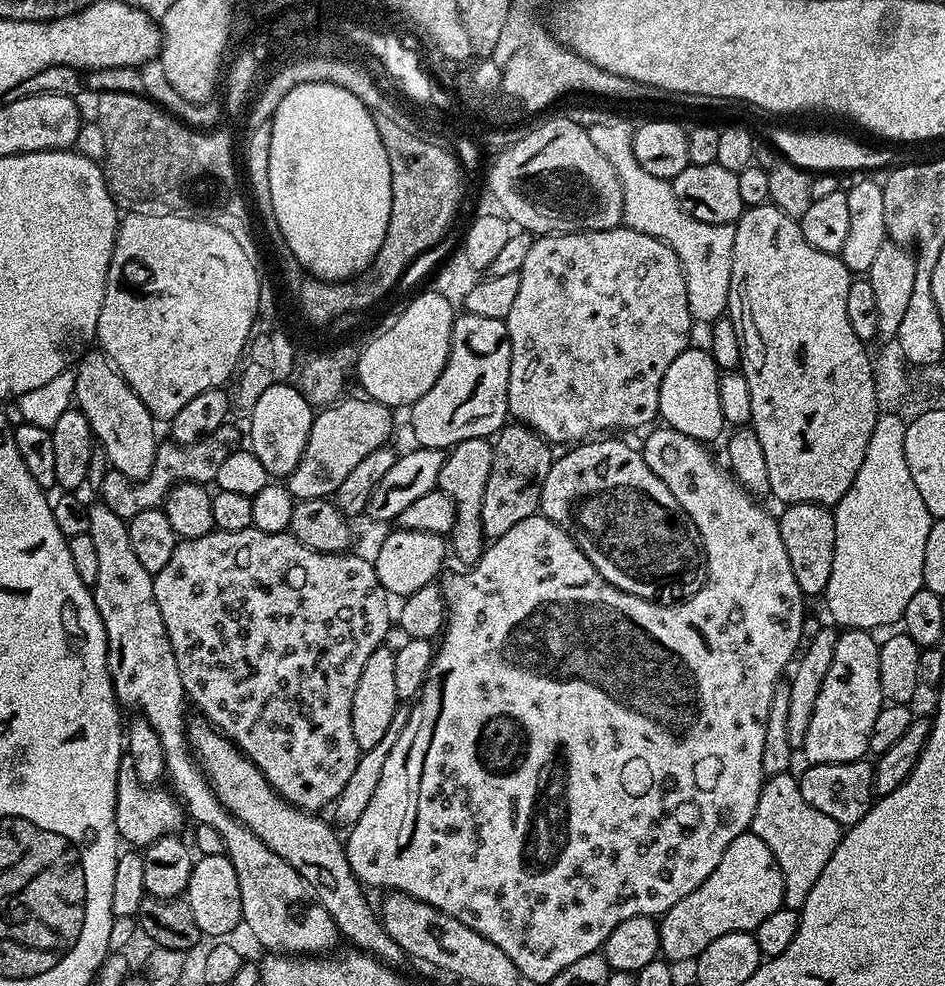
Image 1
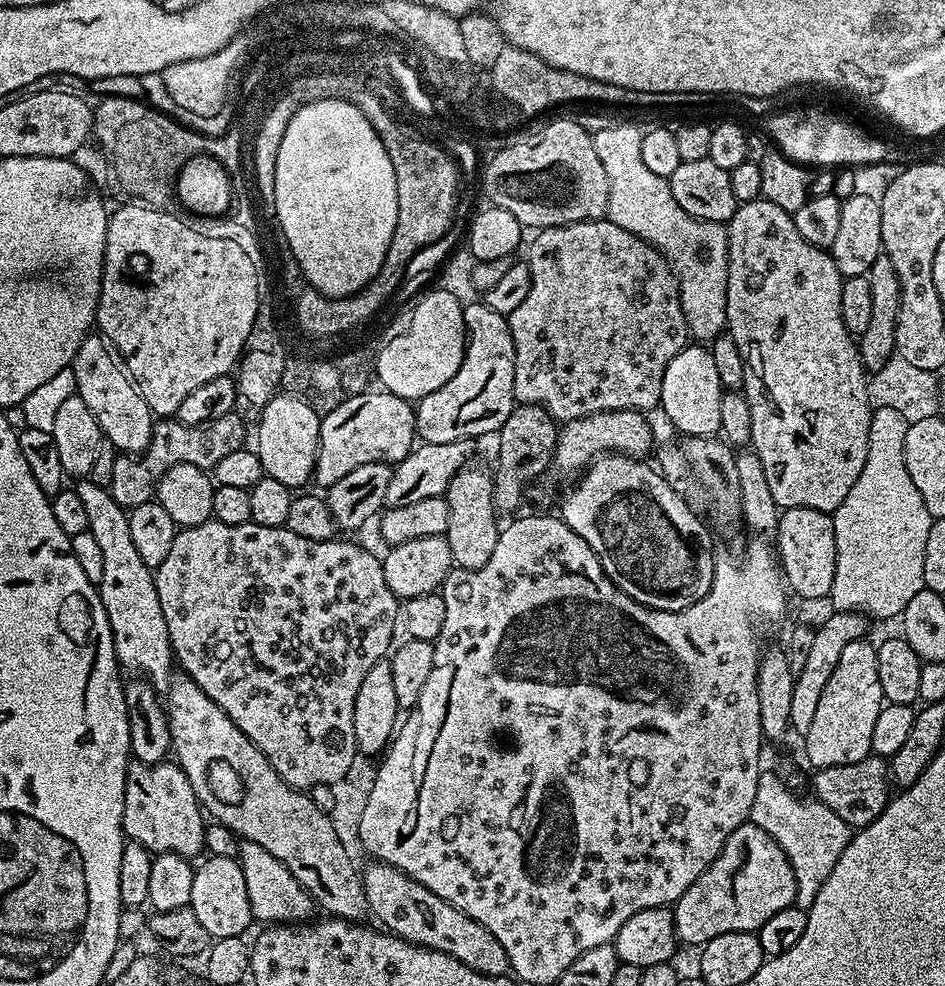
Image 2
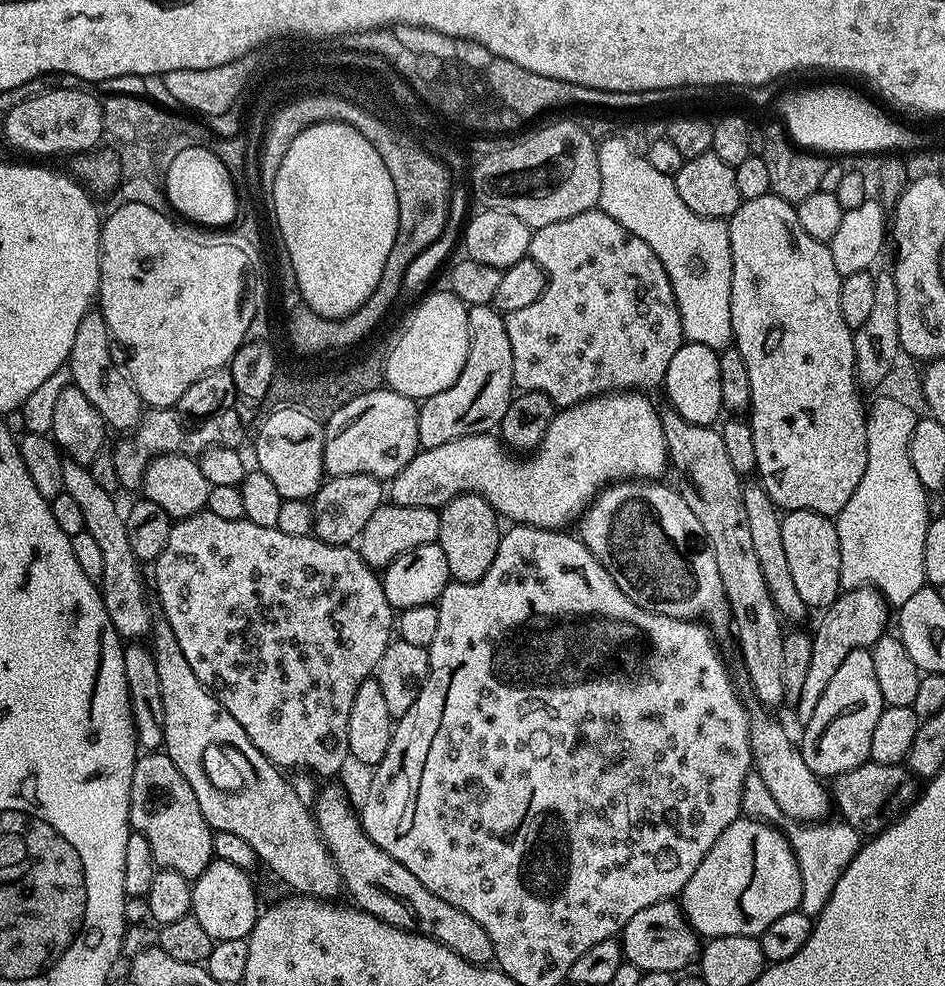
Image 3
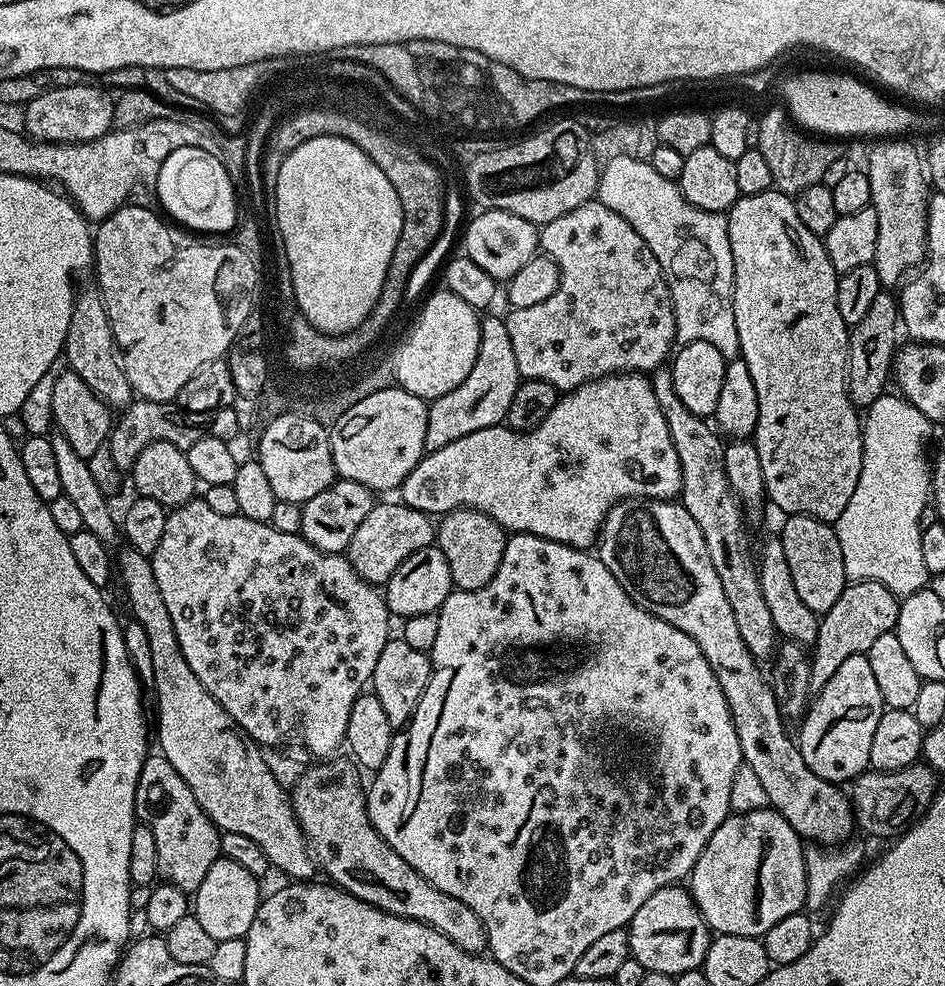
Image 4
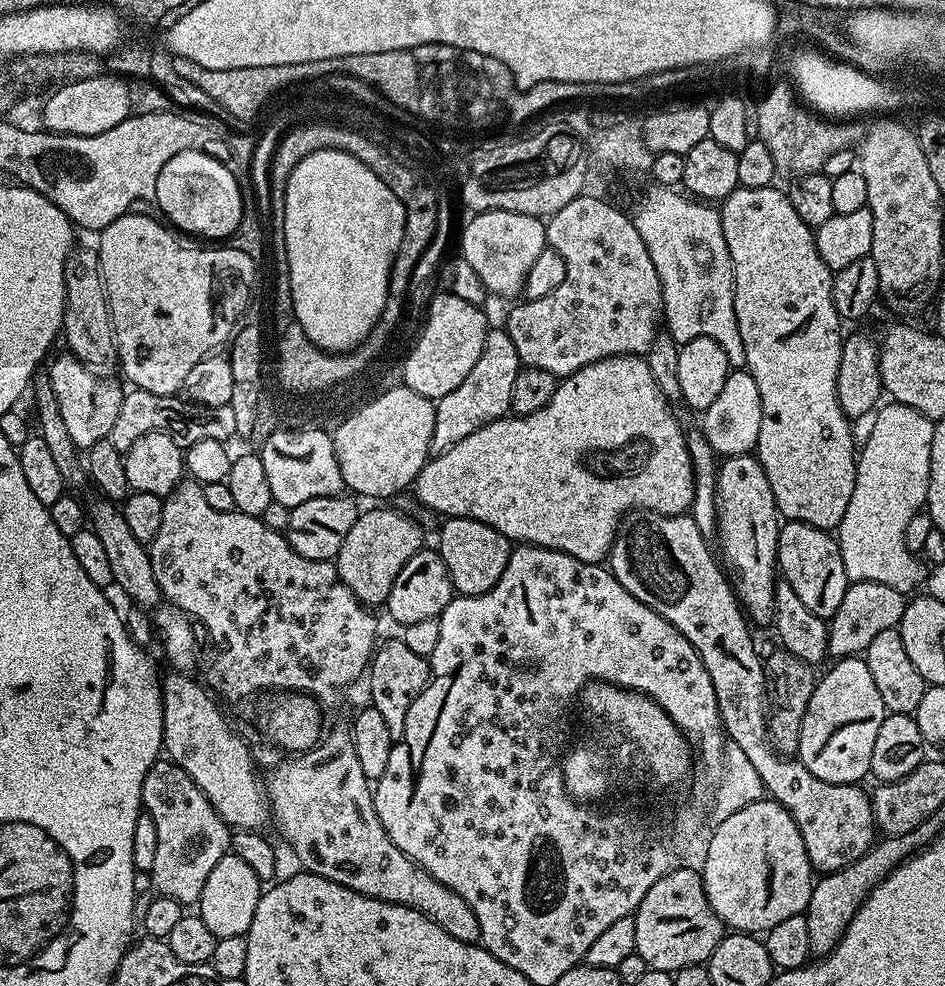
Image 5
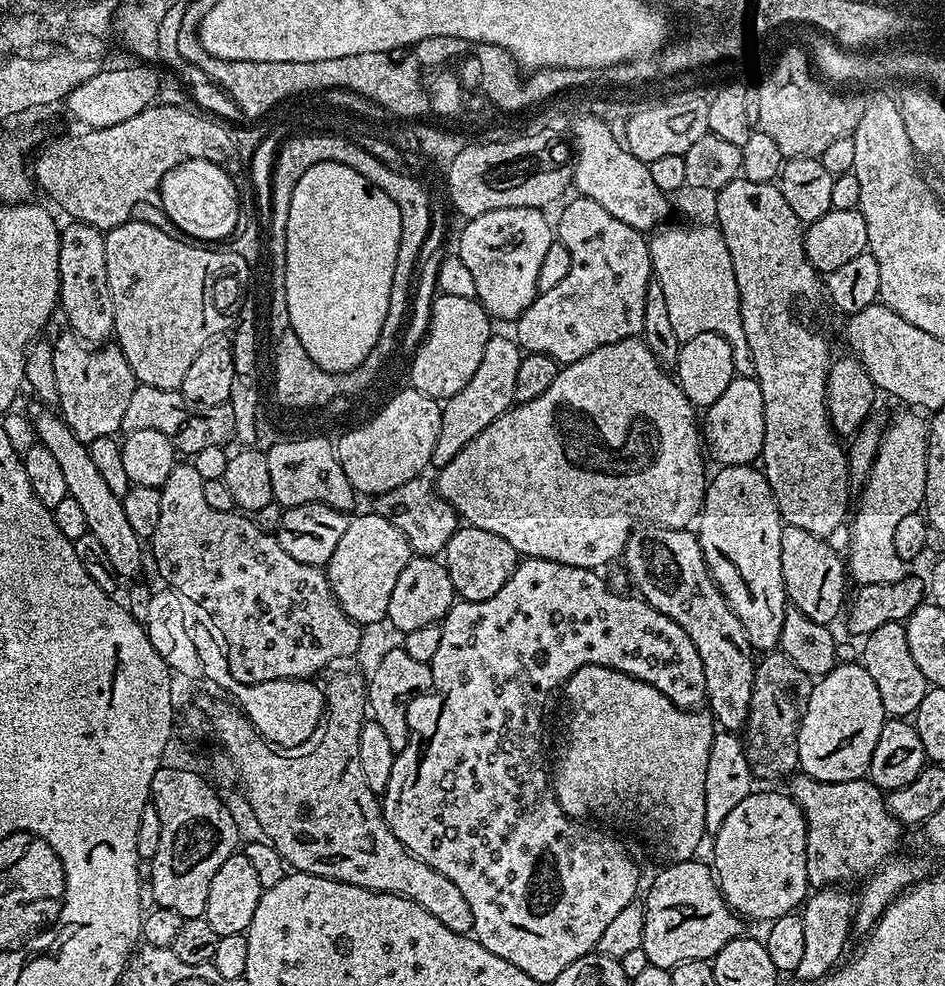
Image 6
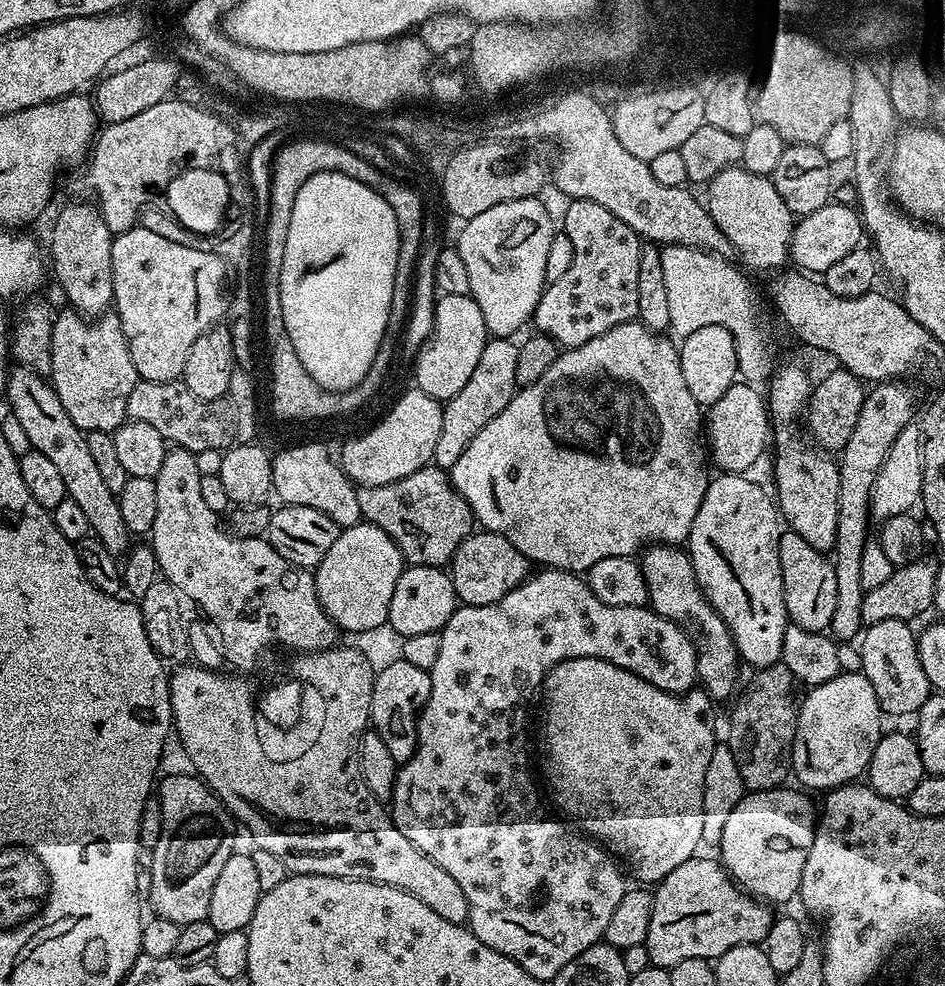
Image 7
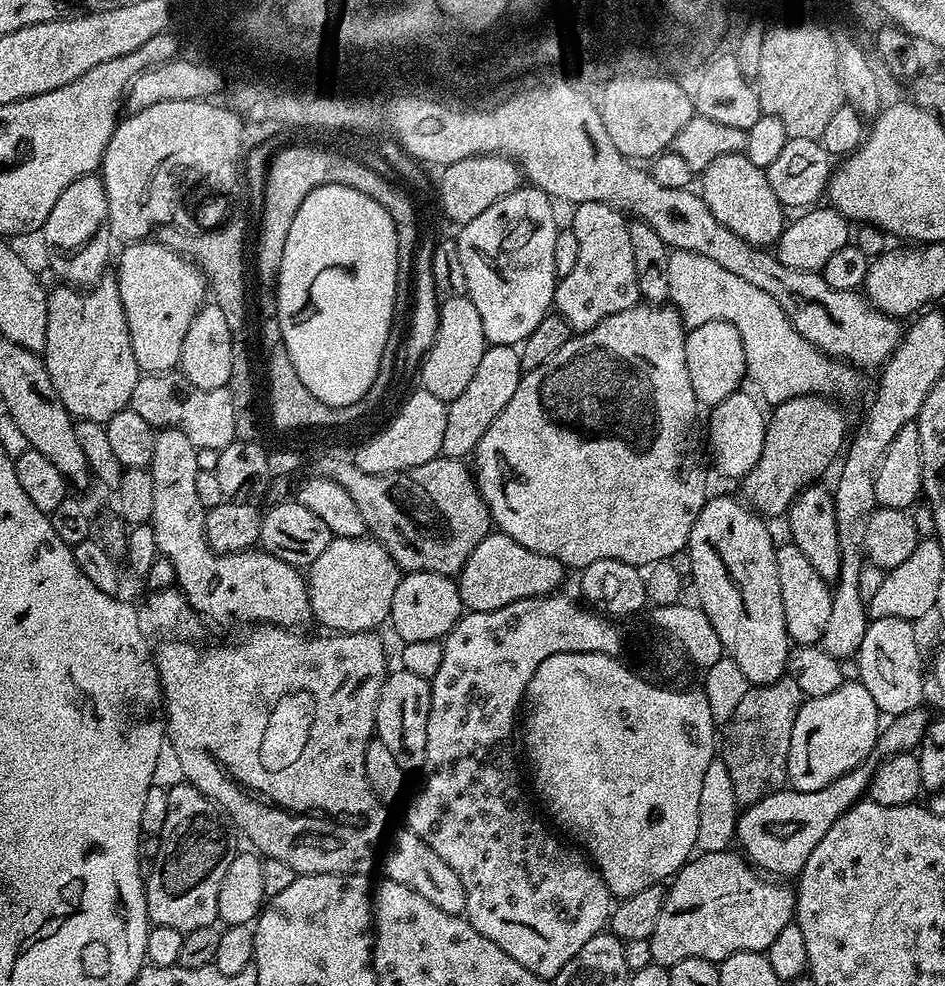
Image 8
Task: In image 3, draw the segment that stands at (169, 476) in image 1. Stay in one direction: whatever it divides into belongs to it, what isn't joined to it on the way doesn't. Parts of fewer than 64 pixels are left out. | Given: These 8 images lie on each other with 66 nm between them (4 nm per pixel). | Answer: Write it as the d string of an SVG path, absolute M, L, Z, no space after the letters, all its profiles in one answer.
M235 407L223 408L216 413L214 419L204 418L199 422L189 422L184 413L176 408L148 408L141 415L135 428L123 438L117 439L120 441L117 442L116 448L111 449L114 458L114 474L118 474L121 489L139 489L144 482L146 466L150 466L155 456L163 456L165 452L169 452L196 458L207 448L214 448L217 445L221 448L239 449L240 443L244 440L244 432L246 432L246 426Z

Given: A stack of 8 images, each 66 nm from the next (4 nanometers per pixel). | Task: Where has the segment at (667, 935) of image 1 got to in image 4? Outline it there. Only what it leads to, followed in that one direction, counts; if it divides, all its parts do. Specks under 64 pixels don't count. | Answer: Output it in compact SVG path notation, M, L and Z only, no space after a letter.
M770 806L743 814L729 814L722 826L714 830L710 842L702 850L690 873L692 897L709 929L722 936L762 938L770 926L801 911L805 907L806 898L804 850L802 837L792 829L790 822L786 822L786 818L782 818L782 814Z

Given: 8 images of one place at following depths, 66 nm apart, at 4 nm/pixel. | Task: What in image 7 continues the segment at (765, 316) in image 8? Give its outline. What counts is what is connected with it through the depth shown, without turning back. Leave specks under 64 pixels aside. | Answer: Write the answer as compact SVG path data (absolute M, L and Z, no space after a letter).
M681 244L667 245L660 257L670 305L668 328L676 331L680 338L694 334L694 330L702 326L722 326L730 330L743 379L748 382L767 381L774 372L772 348L764 337L764 328L756 313L756 296L747 278L731 264L733 261Z

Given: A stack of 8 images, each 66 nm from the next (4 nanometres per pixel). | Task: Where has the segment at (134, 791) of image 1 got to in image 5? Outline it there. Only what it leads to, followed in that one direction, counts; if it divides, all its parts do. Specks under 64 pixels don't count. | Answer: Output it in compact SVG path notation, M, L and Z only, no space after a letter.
M161 758L154 766L150 766L142 786L142 798L143 811L150 818L154 818L154 827L158 830L158 851L150 873L152 884L157 888L155 891L161 896L174 898L182 905L195 905L202 894L202 886L206 886L206 878L210 878L210 870L218 866L223 856L229 855L232 843L230 825L220 817L218 810L214 810L214 806L210 806L206 794L198 790L190 774L186 774L186 770L182 770L167 758Z

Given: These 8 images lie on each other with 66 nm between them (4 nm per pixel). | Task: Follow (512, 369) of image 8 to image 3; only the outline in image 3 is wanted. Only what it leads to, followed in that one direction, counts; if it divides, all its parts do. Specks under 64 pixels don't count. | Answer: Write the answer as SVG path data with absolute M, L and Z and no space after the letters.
M491 304L471 306L468 310L468 325L472 335L470 350L466 354L466 366L462 370L462 374L458 374L458 382L454 382L454 386L450 386L450 390L442 390L442 394L434 394L419 405L418 438L421 449L454 442L454 438L491 433L502 422L512 401L514 395L512 351L510 350L510 334L506 334L504 316L497 312Z

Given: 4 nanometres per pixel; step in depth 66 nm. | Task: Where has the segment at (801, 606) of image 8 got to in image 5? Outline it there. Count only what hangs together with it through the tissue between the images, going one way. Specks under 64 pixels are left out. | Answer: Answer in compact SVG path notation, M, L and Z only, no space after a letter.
M788 520L785 525L779 529L776 538L779 571L794 594L802 598L802 606L806 606L806 610L831 618L850 583L837 537L831 531L815 528L813 524L804 524L800 520Z

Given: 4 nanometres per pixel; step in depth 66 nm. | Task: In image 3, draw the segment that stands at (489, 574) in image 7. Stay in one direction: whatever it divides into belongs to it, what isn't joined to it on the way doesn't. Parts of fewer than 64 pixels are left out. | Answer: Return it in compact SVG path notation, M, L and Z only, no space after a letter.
M464 492L456 496L449 504L439 509L440 538L442 554L446 554L446 566L449 577L453 581L474 582L490 570L490 562L498 554L498 546L502 535L501 521L498 514L486 502L486 498L474 492Z

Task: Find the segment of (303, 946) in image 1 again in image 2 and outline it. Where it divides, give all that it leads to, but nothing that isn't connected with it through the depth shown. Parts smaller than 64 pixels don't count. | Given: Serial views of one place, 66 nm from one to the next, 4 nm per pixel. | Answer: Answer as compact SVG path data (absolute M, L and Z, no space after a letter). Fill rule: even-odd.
M84 478L75 485L78 498L86 509L88 532L94 534L102 550L102 578L98 585L100 601L110 622L112 641L116 651L116 663L125 673L143 678L157 693L168 691L168 683L174 671L174 657L170 630L166 630L166 618L162 614L162 602L158 602L158 590L153 569L142 562L134 541L130 538L128 512L91 479ZM145 676L145 677L144 677ZM240 840L238 859L242 866L242 875L246 877L246 894L249 895L252 915L257 921L261 920L261 925L298 924L313 919L312 895L300 885L298 878L294 878L294 874L290 874L290 870L286 870L282 862L278 862L278 858L274 858L274 854L262 850L258 842Z

